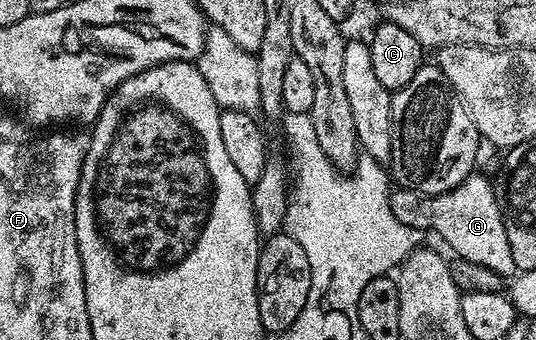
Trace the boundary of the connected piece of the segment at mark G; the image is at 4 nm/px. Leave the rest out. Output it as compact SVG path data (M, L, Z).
M480 174L468 176L459 186L450 192L440 192L438 196L427 196L411 188L397 186L389 193L391 214L408 228L428 230L434 228L441 240L453 251L454 257L467 262L479 262L479 266L488 266L503 278L509 278L518 271L515 258L511 258L511 242L507 242L505 219L501 213L501 204L491 180Z

